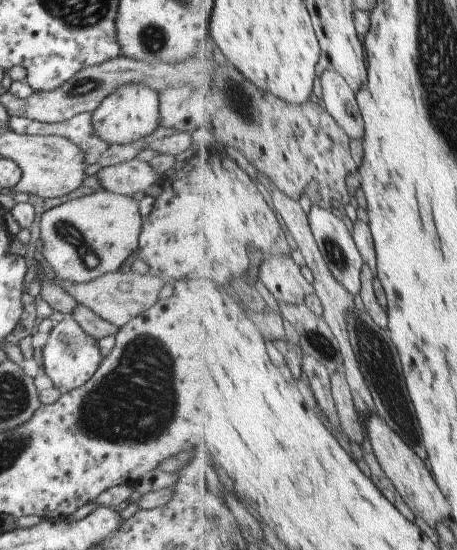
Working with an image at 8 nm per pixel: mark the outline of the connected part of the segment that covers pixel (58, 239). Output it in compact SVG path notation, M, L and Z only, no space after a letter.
M102 189L72 198L41 214L38 257L43 258L58 278L87 283L106 273L118 271L120 264L137 248L141 231L137 201Z

